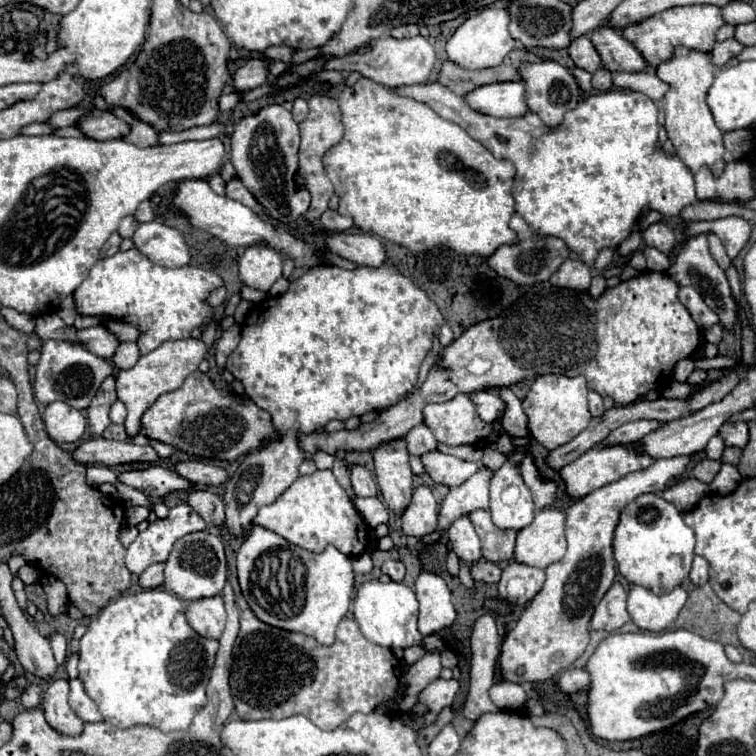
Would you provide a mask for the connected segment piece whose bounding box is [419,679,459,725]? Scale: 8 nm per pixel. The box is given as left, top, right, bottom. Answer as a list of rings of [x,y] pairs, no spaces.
[[[435,679],[433,683],[429,683],[423,693],[419,695],[419,701],[427,705],[427,713],[425,713],[425,721],[427,725],[431,725],[435,721],[435,717],[439,715],[439,711],[447,705],[453,703],[455,695],[457,695],[459,683],[455,679],[445,681],[445,679]]]

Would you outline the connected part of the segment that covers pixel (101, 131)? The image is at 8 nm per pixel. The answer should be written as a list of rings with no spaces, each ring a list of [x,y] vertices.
[[[93,109],[87,117],[83,117],[83,121],[79,121],[79,127],[87,137],[97,141],[125,137],[131,131],[129,123],[125,123],[123,119],[115,117],[109,111],[99,111],[99,109]]]

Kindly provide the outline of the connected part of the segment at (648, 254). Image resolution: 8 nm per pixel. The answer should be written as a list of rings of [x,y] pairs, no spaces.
[[[647,247],[647,249],[643,251],[643,255],[645,255],[645,259],[647,259],[647,269],[649,269],[649,271],[667,271],[669,265],[671,265],[671,263],[669,263],[669,257],[667,257],[665,253],[653,249],[653,247]]]

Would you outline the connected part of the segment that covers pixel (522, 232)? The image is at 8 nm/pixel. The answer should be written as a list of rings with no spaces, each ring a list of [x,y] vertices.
[[[517,213],[511,217],[511,227],[515,229],[515,233],[519,235],[519,243],[515,245],[503,245],[499,247],[489,259],[489,267],[495,269],[501,277],[507,277],[519,285],[533,285],[537,281],[547,281],[551,277],[551,273],[555,269],[559,269],[559,265],[569,257],[569,247],[565,245],[563,239],[559,237],[543,237],[537,235],[523,217],[519,217]]]

